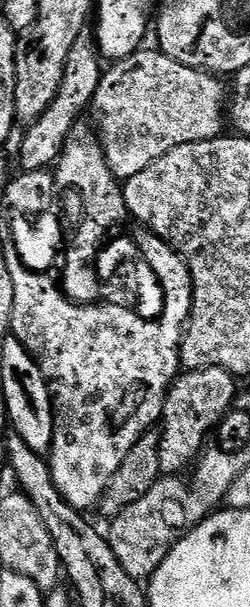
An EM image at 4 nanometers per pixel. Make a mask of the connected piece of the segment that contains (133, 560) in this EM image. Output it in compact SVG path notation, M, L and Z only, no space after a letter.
M164 476L156 481L138 502L126 506L111 517L112 525L106 528L108 544L114 550L114 558L137 582L147 582L162 566L162 562L170 554L170 550L183 540L185 536L195 533L198 525L204 523L213 515L214 506L220 501L220 484L216 480L208 480L197 488L187 488L183 479L174 476Z

